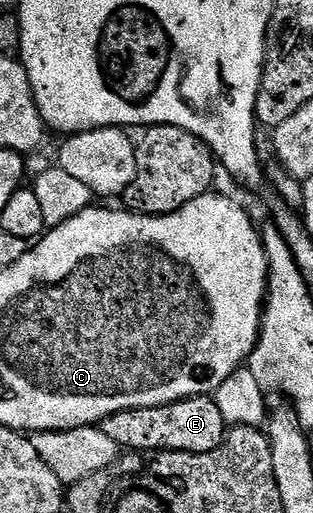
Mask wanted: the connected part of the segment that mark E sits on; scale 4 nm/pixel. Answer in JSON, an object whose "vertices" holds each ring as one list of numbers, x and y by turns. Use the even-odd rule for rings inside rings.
{"vertices":[[197,394,194,398,184,398,171,404,163,404,155,408,135,408,115,412,100,423,103,432,115,440,115,444,125,452,191,452,202,454,211,452,223,444,227,433,227,423,223,420,223,412,219,412,216,397,208,394]]}

